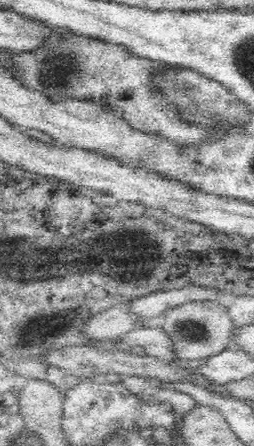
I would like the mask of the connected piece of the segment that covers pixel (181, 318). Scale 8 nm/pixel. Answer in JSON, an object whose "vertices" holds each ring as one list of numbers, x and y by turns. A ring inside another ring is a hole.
{"vertices":[[190,302,183,306,166,310,162,317,162,329,171,337,178,358,191,360,208,358,231,348,234,322,227,314,225,304,219,302]]}

